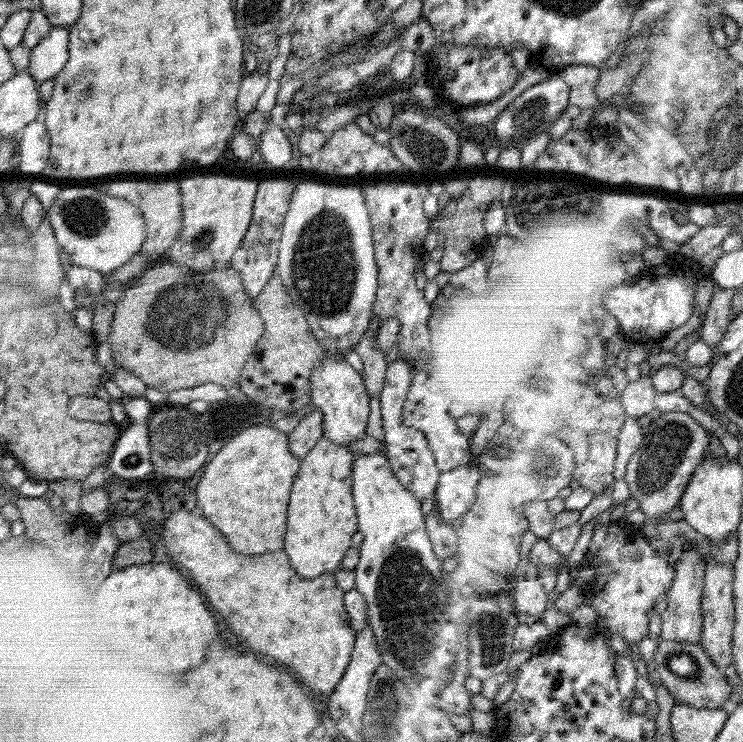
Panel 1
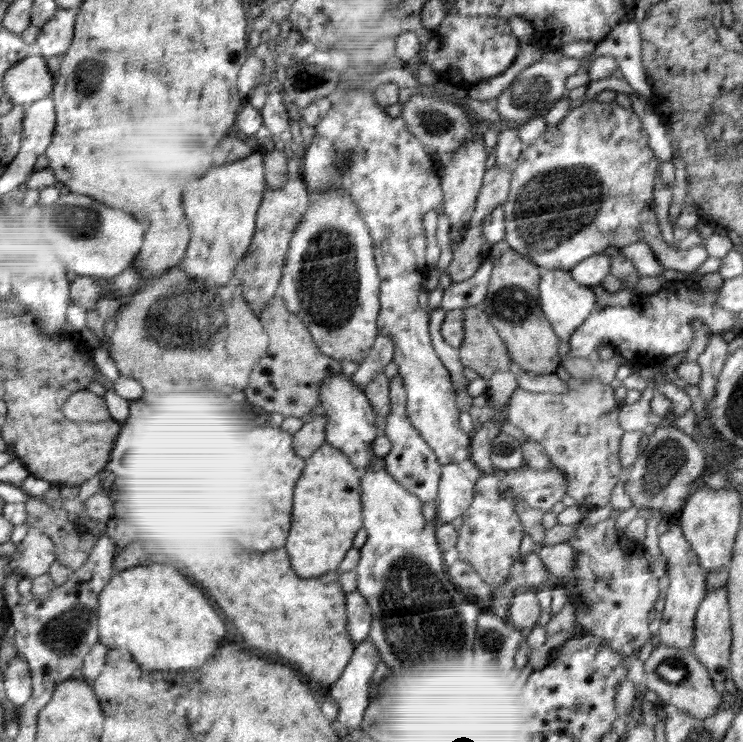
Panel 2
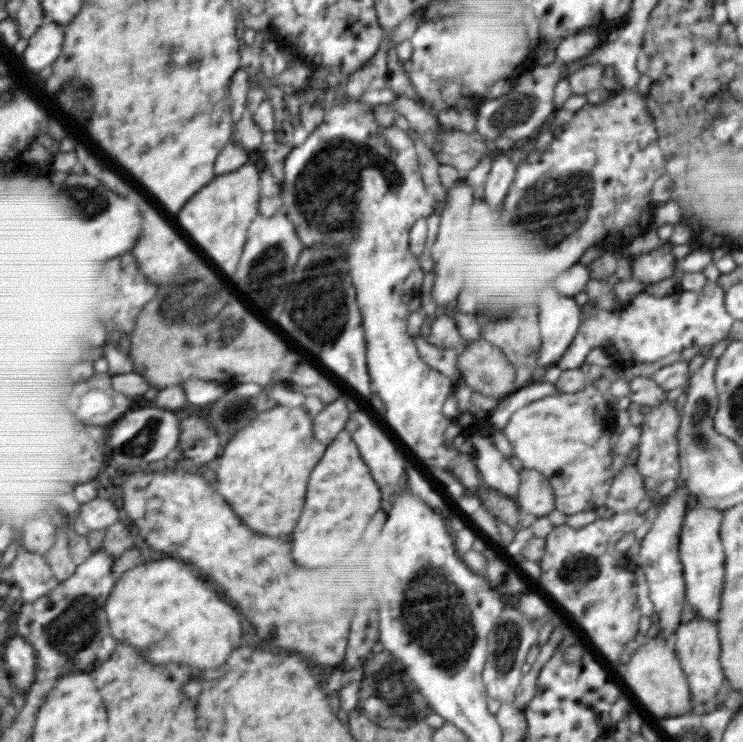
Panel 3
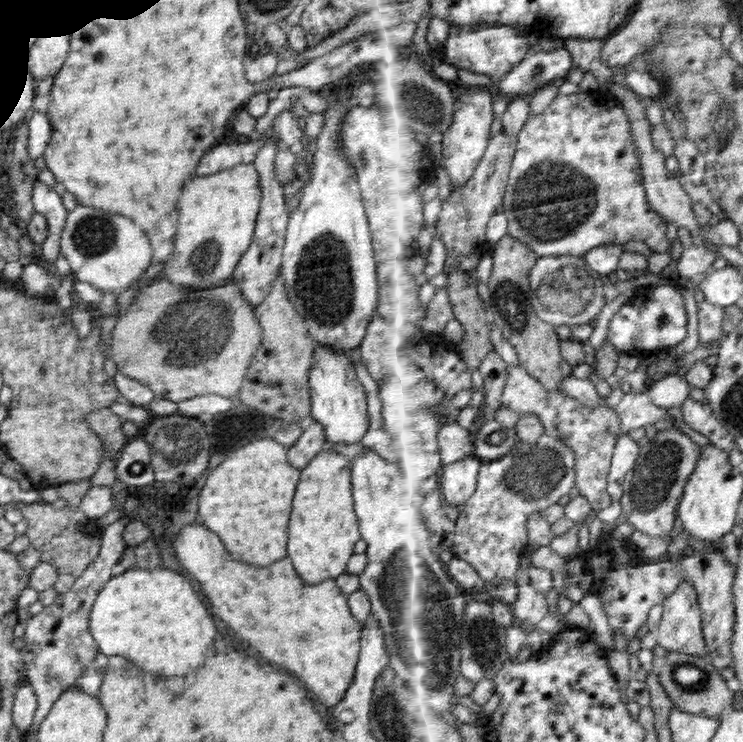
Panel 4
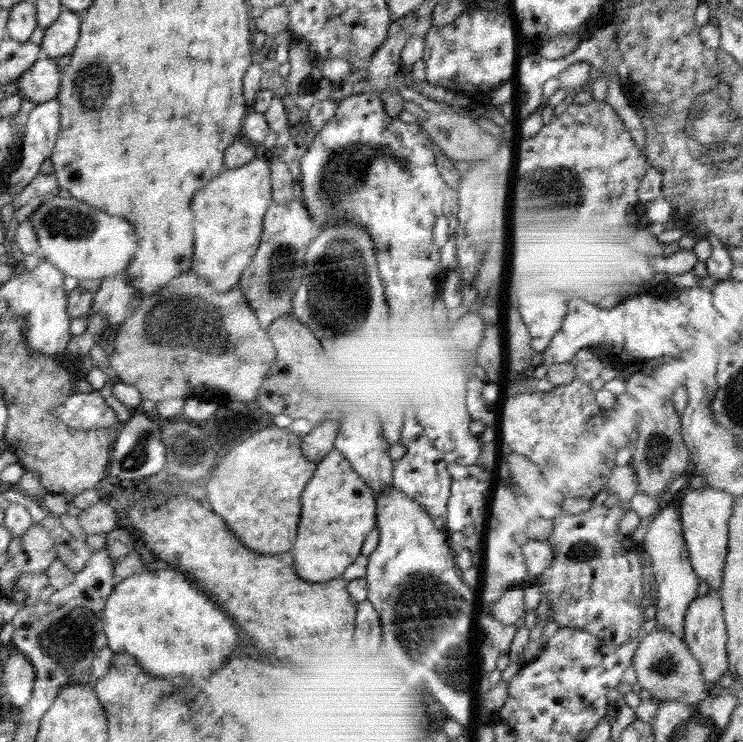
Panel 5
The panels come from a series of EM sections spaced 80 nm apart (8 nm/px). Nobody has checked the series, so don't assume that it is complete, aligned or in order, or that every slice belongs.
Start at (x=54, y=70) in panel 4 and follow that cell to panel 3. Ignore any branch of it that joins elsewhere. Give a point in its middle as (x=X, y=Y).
(x=44, y=48)

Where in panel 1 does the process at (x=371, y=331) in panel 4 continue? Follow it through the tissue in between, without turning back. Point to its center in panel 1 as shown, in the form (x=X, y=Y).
(x=375, y=363)

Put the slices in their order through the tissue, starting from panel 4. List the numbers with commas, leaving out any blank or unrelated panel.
4, 1, 2, 5, 3

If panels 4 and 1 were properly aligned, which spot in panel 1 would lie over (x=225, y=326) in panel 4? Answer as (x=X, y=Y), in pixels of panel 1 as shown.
(x=222, y=312)

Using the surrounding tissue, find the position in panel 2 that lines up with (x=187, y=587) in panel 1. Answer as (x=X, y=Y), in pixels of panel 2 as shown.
(x=189, y=585)

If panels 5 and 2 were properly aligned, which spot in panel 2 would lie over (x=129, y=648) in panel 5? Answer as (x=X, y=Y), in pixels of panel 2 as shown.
(x=124, y=644)

